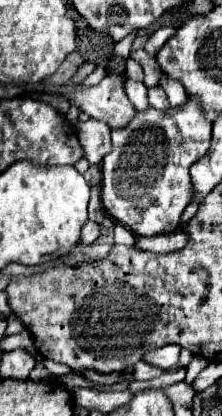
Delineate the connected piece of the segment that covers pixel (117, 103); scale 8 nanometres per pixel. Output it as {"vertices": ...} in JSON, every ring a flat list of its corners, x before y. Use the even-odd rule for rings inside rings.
{"vertices":[[107,74,97,86,59,86,71,104,77,104,91,118,111,128,123,128,135,116,135,108,125,94,125,76]]}

